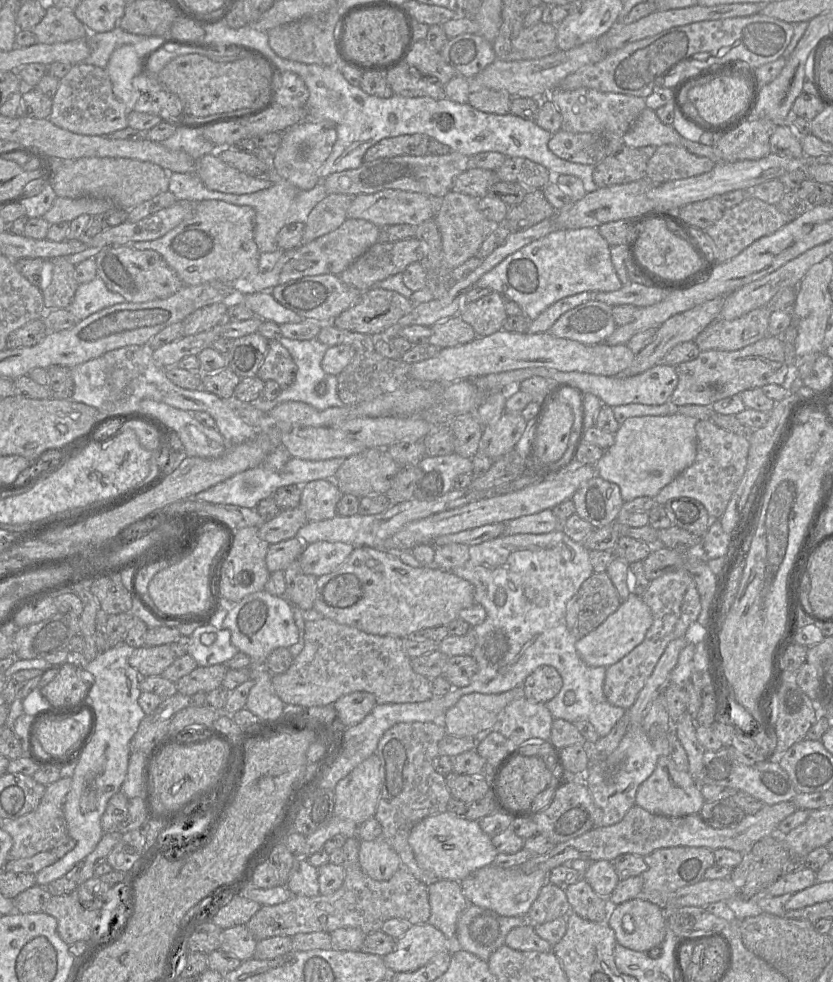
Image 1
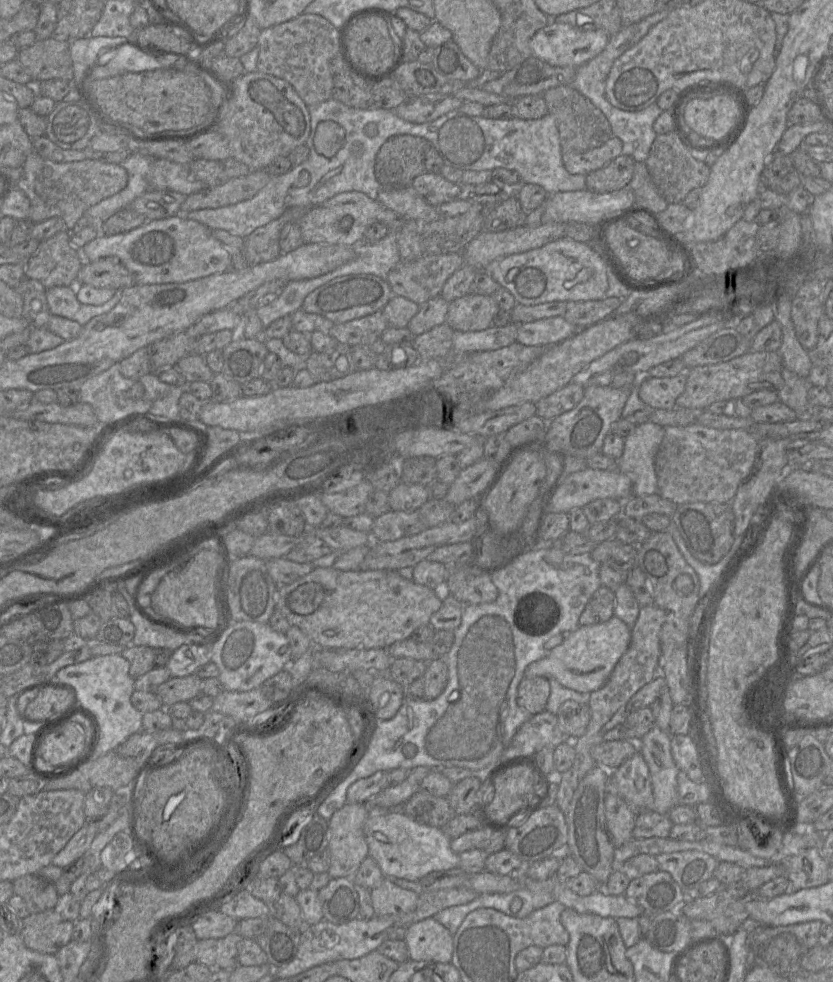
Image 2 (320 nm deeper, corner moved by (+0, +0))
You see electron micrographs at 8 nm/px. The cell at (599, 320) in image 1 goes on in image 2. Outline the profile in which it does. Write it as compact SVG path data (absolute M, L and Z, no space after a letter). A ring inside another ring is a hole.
M555 316L519 325L516 341L526 346L552 346L577 331L564 317Z

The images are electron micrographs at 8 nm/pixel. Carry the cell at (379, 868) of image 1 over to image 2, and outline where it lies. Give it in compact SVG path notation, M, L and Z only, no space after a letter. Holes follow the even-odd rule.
M390 878L370 890L372 906L376 916L391 916L412 912L417 904L418 894L397 886Z

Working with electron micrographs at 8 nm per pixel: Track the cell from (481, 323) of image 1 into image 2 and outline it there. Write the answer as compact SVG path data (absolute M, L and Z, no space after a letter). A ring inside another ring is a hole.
M467 294L449 303L446 324L454 331L481 331L492 326L499 311L493 296Z

